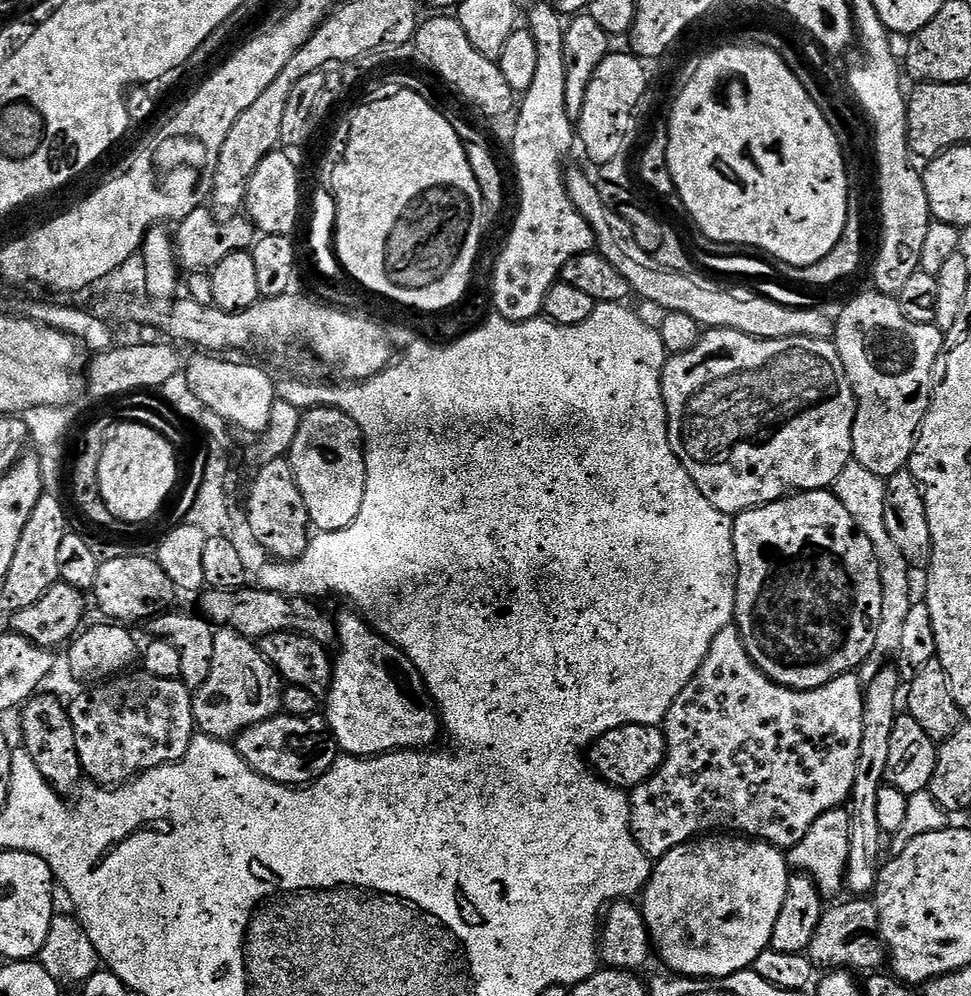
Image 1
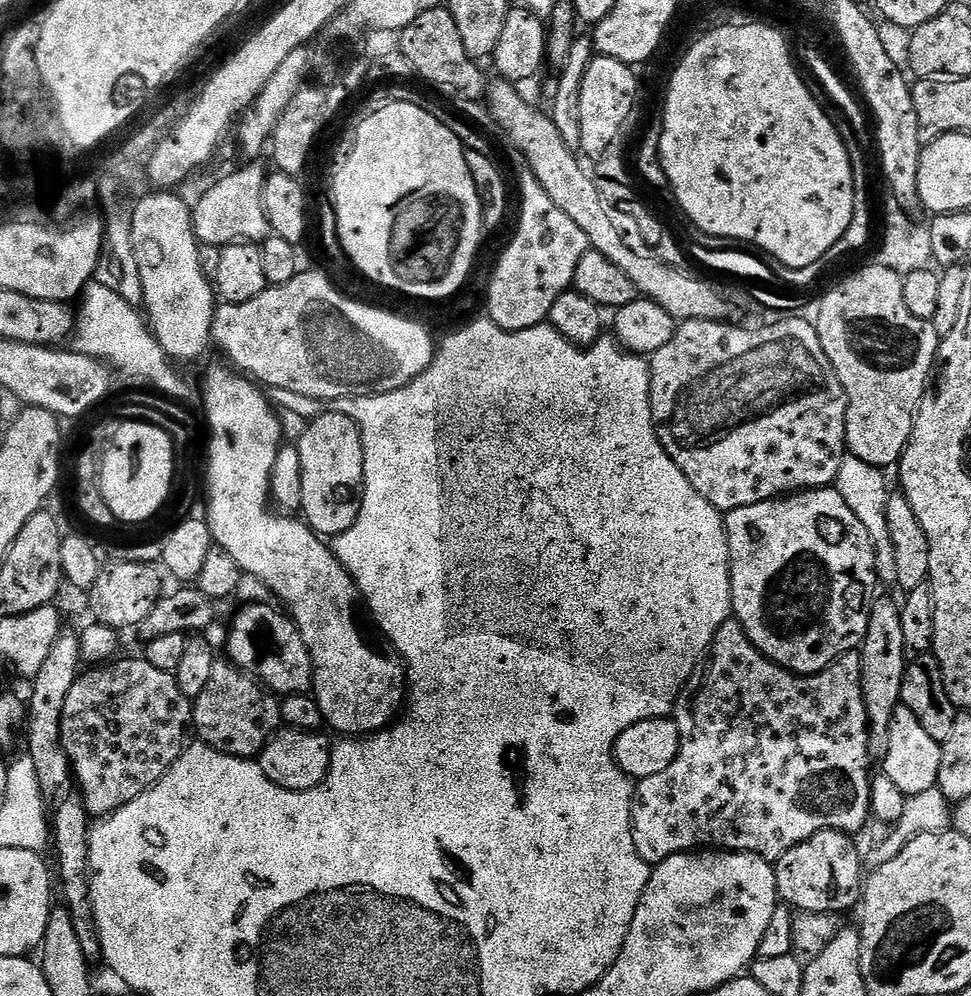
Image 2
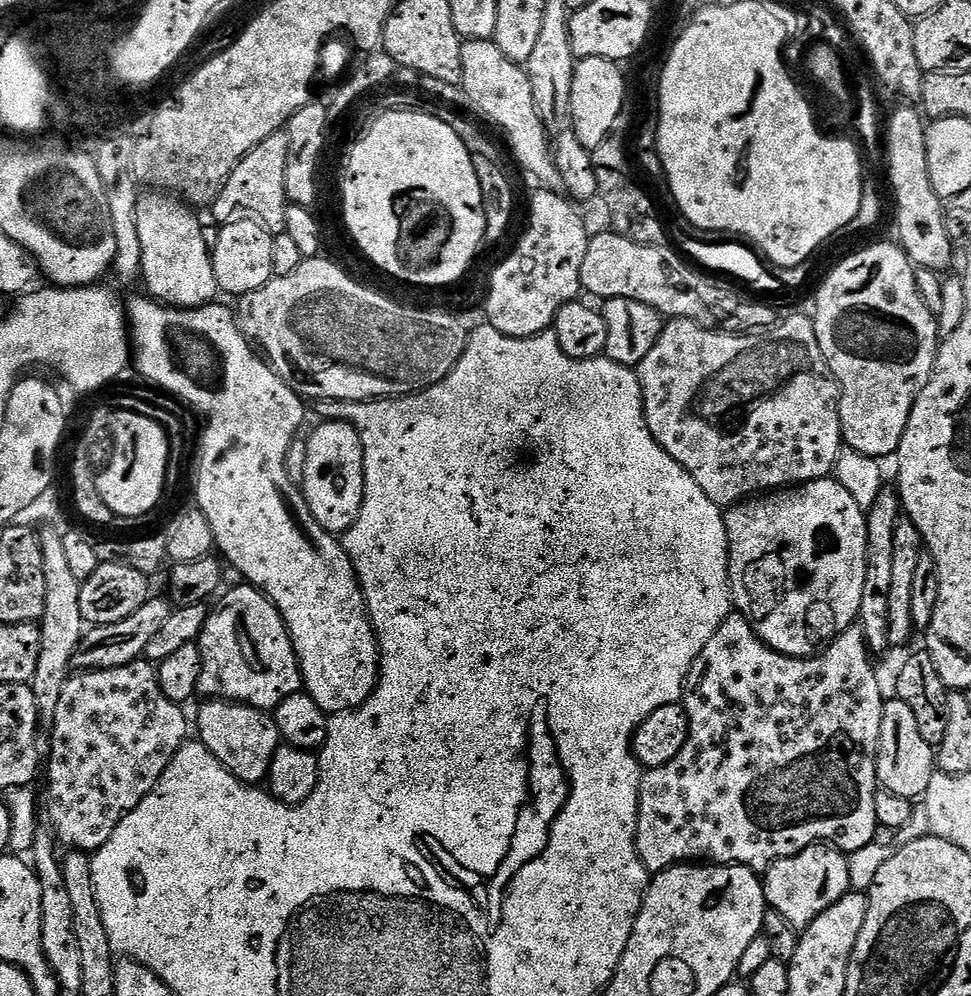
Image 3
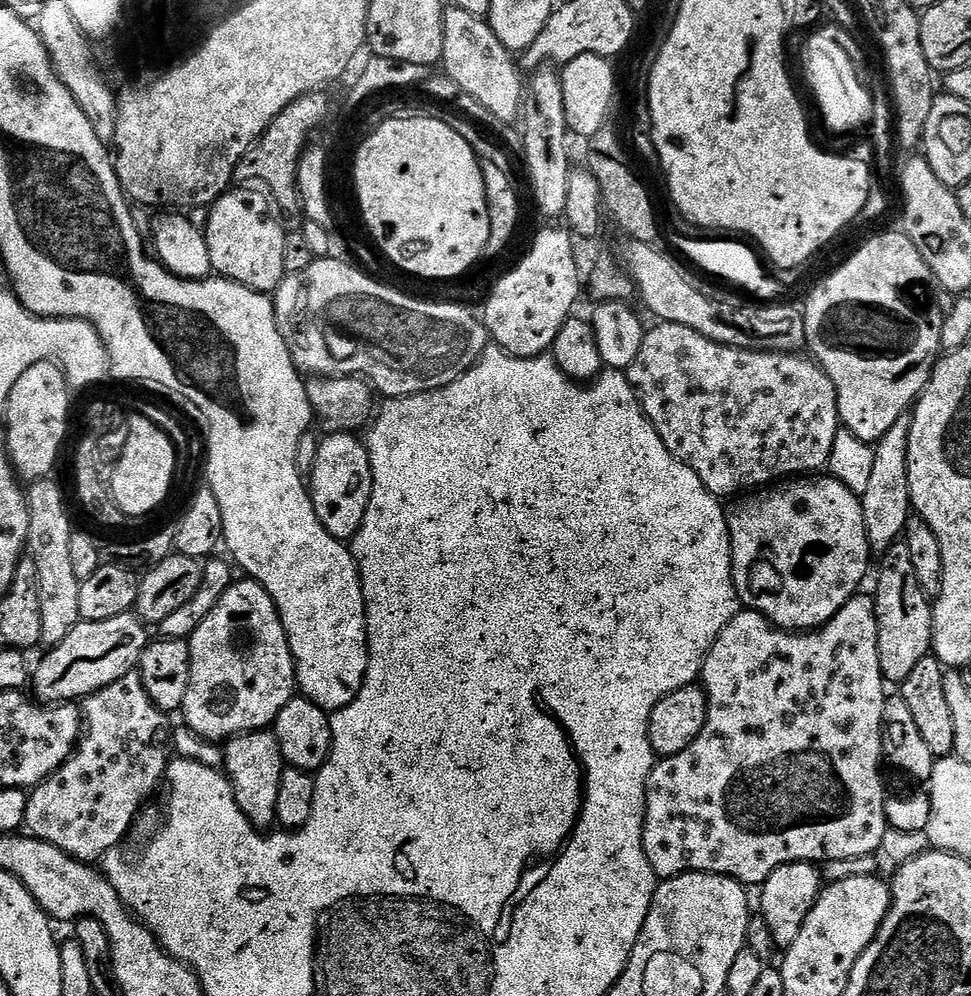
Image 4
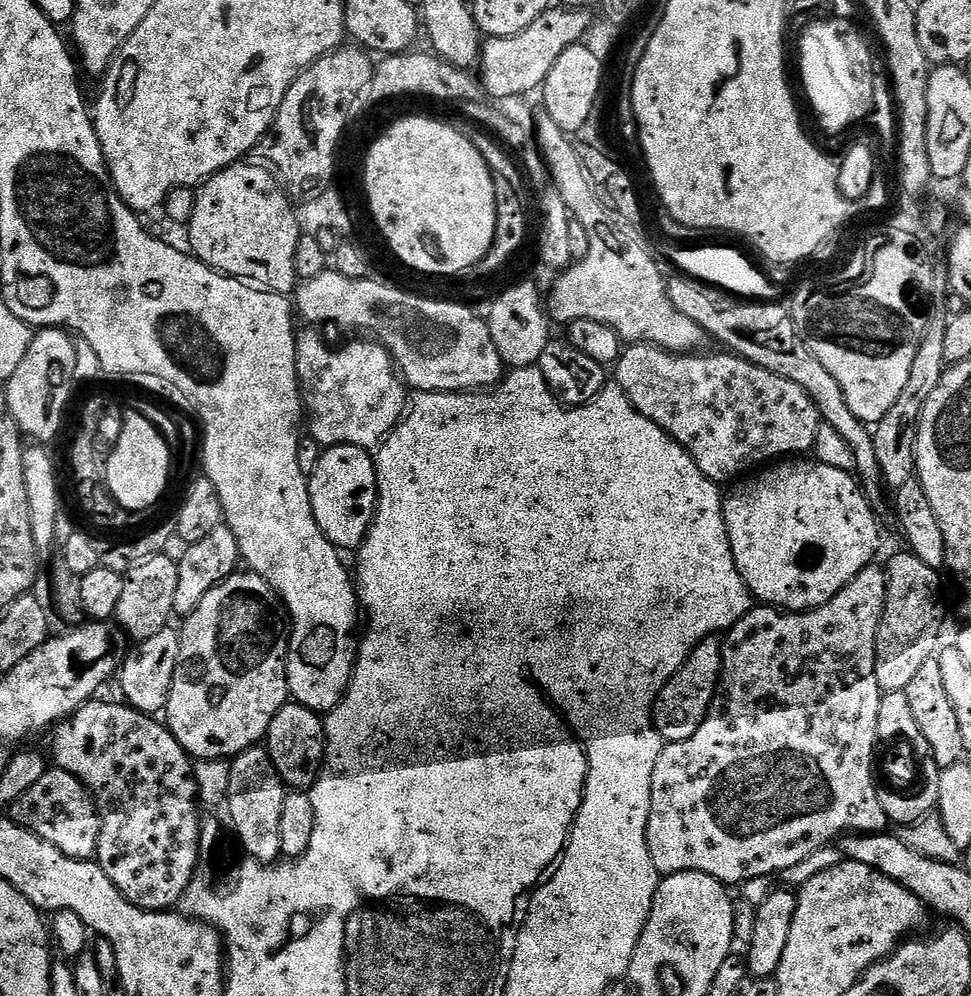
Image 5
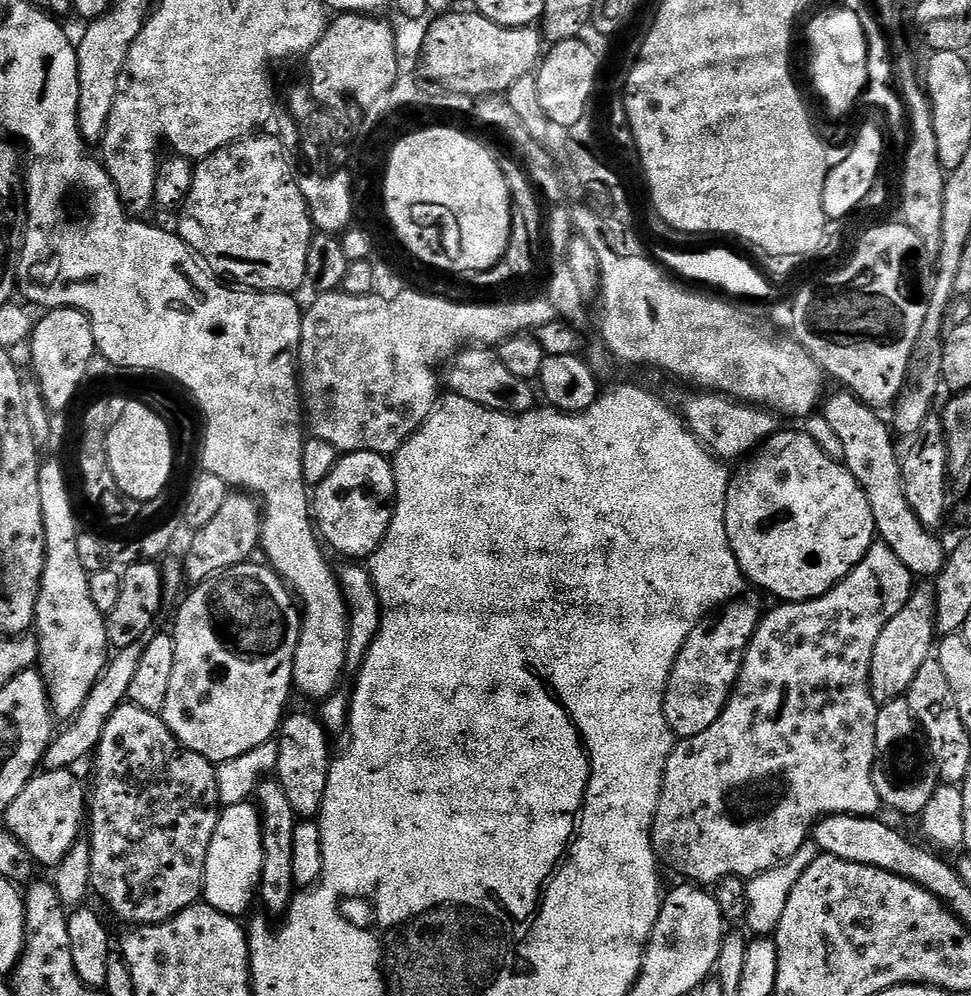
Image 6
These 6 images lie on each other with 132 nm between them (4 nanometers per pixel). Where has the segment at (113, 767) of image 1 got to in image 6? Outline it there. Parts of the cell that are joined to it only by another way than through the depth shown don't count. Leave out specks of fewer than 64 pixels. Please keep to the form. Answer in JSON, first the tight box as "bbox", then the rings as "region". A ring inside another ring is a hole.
{"bbox":[2,768,86,870],"region":[[[66,768],[57,772],[41,771],[10,802],[2,818],[3,827],[27,850],[32,861],[45,864],[48,870],[55,870],[66,854],[70,854],[74,842],[81,839],[80,827],[86,824],[86,784],[76,774]]]}

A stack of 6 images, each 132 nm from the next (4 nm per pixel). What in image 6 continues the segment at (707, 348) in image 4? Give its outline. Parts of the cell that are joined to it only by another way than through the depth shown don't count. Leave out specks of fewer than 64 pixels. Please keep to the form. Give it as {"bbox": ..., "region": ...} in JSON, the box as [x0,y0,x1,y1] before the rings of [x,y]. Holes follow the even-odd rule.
{"bbox":[678,390,778,461],"region":[[[696,390],[691,394],[693,396],[686,397],[678,404],[678,411],[684,417],[688,429],[700,439],[700,443],[721,461],[739,461],[747,457],[778,431],[777,417],[765,409],[730,400],[719,392]]]}

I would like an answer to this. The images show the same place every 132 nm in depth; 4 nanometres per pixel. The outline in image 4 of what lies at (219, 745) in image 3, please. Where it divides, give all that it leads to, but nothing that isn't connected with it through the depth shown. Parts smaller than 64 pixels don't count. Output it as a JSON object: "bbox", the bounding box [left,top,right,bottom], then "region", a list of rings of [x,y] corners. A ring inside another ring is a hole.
{"bbox":[223,731,286,830],"region":[[[275,731],[243,732],[223,745],[223,771],[232,781],[234,798],[255,828],[268,830],[277,823],[278,786],[286,767]],[[272,824],[272,825],[271,825]]]}

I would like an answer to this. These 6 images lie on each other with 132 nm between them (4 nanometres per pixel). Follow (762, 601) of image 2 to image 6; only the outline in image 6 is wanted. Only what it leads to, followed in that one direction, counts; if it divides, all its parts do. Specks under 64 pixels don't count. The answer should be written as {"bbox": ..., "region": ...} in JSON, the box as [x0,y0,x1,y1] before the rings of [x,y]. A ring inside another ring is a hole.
{"bbox":[726,431,877,602],"region":[[[776,431],[740,466],[728,482],[726,538],[749,585],[757,584],[780,602],[816,600],[862,562],[877,539],[870,502],[866,502],[866,494],[843,463],[827,456],[807,432]]]}

